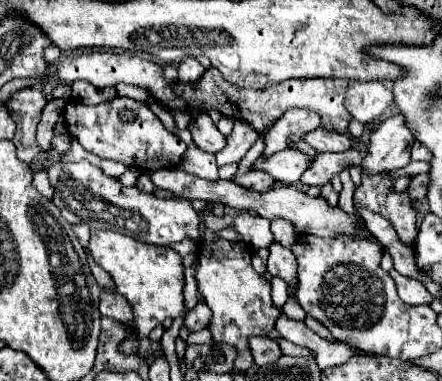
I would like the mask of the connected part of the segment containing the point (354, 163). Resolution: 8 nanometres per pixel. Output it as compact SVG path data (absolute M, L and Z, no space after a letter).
M350 149L346 153L320 153L314 161L312 167L302 175L304 185L316 185L322 187L330 183L334 177L338 177L344 169L358 167L362 171L362 159L366 157L366 149Z

